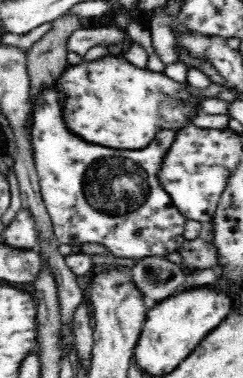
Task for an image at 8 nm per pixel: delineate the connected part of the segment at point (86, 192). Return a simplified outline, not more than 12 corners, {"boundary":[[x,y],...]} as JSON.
{"boundary":[[46,86],[31,119],[60,244],[178,252],[186,218],[158,171],[176,137],[108,151]]}

